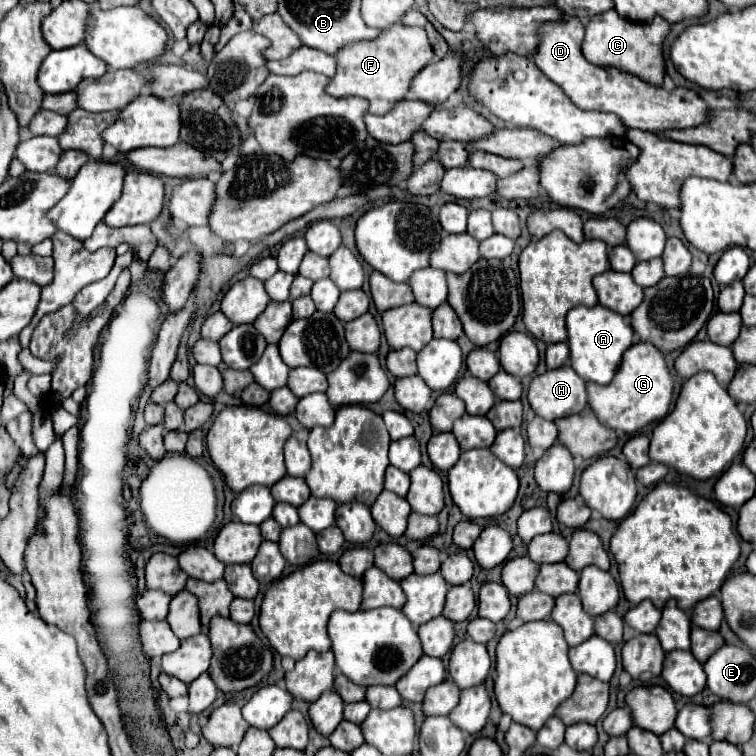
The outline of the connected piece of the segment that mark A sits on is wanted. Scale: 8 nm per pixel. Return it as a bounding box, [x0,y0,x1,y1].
[566,304,634,384]

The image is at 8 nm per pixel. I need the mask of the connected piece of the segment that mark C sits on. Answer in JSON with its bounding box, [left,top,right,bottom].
[582,10,670,86]

